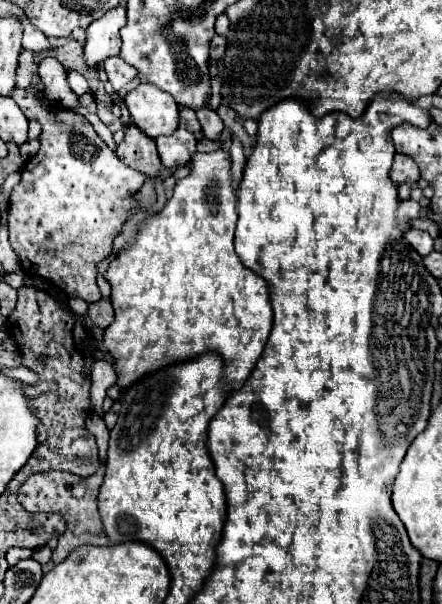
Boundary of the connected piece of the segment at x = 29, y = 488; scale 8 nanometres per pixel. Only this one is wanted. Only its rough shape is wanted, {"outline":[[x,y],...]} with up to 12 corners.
{"outline":[[105,467],[91,477],[31,475],[17,491],[29,513],[61,513],[53,563],[109,543],[97,513]]}

